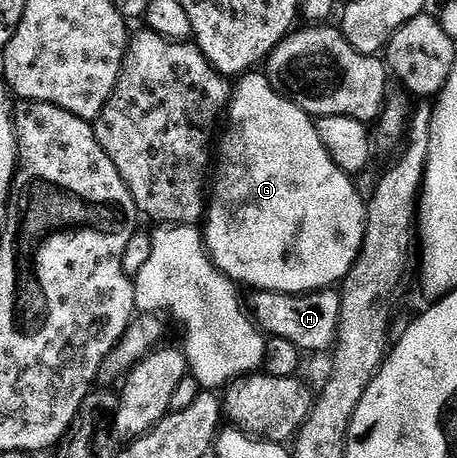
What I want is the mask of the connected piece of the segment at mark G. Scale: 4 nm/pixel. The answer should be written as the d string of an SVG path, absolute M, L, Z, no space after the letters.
M260 71L241 74L230 89L228 125L218 145L222 165L208 183L202 236L210 260L231 281L259 292L282 293L282 287L260 281L302 281L298 277L302 269L298 251L354 245L354 253L360 253L366 201L362 195L354 195L357 201L324 201L320 181L324 181L324 156L328 152L318 139L316 121L271 85L267 74L256 72Z

